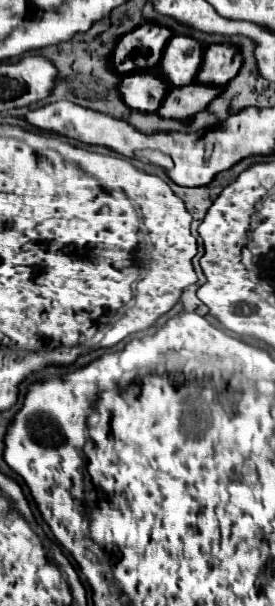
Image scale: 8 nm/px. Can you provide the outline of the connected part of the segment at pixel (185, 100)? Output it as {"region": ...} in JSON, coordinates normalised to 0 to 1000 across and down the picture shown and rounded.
{"region":[[[720,135],[676,139],[676,142],[633,142],[604,152],[589,175],[575,178],[575,188],[589,195],[640,195],[676,198],[705,191],[713,185],[742,182],[815,145],[800,142],[735,142]]]}

